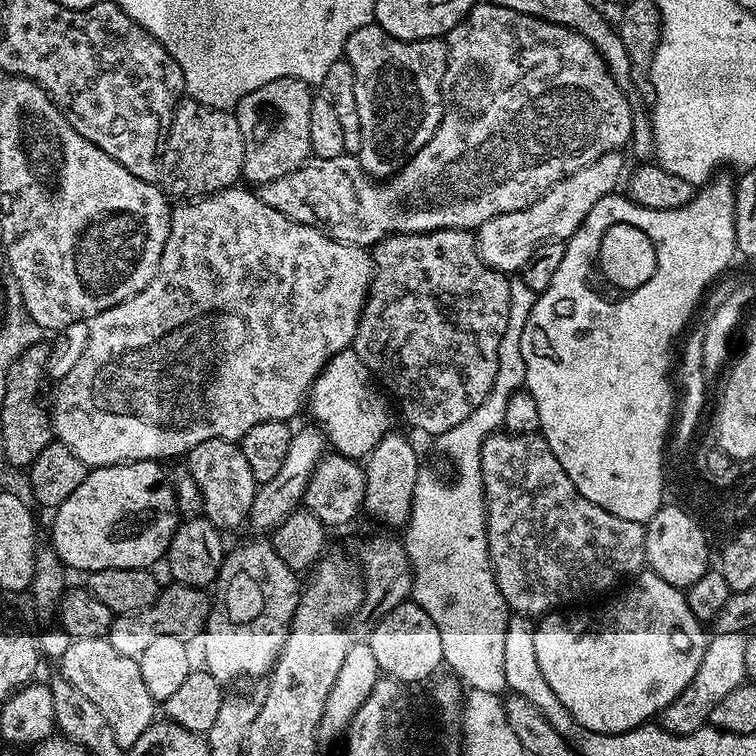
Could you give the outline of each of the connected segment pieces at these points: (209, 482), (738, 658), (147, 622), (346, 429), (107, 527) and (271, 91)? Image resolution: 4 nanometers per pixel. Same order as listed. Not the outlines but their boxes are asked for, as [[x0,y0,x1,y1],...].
[[186,440,258,530],[659,632,748,736],[106,583,210,657],[306,350,390,461],[50,460,182,574],[234,78,313,186]]

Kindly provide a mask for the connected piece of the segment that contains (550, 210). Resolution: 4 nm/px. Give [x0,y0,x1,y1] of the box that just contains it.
[475,151,625,274]

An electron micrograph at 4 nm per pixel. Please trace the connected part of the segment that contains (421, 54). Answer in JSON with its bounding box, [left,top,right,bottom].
[343,22,448,178]

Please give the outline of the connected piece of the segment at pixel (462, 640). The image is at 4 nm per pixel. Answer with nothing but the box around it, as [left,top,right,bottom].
[402,278,537,694]

